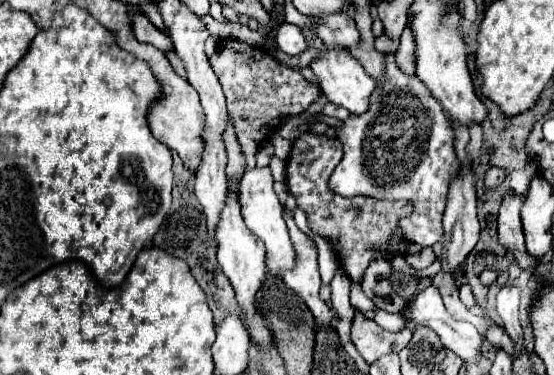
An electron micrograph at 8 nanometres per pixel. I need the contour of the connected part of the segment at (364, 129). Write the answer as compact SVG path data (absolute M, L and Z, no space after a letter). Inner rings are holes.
M387 52L387 76L377 82L377 90L371 96L371 106L367 114L349 116L341 130L337 130L337 138L343 144L343 160L333 170L329 178L329 186L335 194L341 196L373 196L373 198L403 198L413 202L413 212L401 220L401 230L407 240L433 246L441 240L443 230L443 212L449 194L449 182L461 174L461 160L455 154L455 132L449 124L449 118L443 106L429 94L423 82L417 76L405 76L393 64L393 52Z

